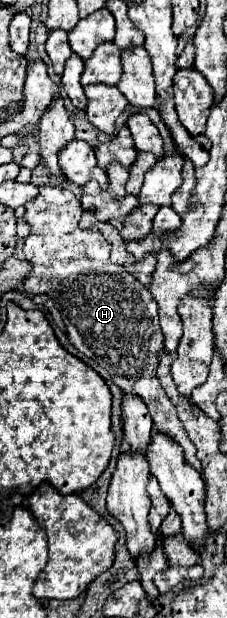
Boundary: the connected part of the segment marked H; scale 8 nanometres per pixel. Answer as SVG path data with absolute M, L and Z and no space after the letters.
M41 186L39 196L35 200L27 202L25 210L27 212L23 218L31 224L31 234L25 240L23 252L25 252L25 260L31 260L31 264L33 264L33 270L23 280L25 292L29 296L49 294L55 300L55 306L65 320L67 336L69 336L71 344L79 352L83 352L87 358L97 360L105 370L111 370L111 372L115 370L117 372L117 386L125 394L135 394L147 404L153 424L155 424L155 430L169 436L177 444L181 444L185 462L203 474L201 462L195 456L195 446L187 438L187 432L183 430L181 422L177 420L175 406L169 402L169 398L157 378L159 352L165 350L165 344L163 344L163 332L161 332L161 326L157 320L157 304L155 304L151 292L147 292L147 288L143 284L139 284L123 266L109 262L111 248L109 248L107 240L103 240L101 232L95 232L95 230L83 232L79 228L83 208L71 190L61 188L61 186Z

